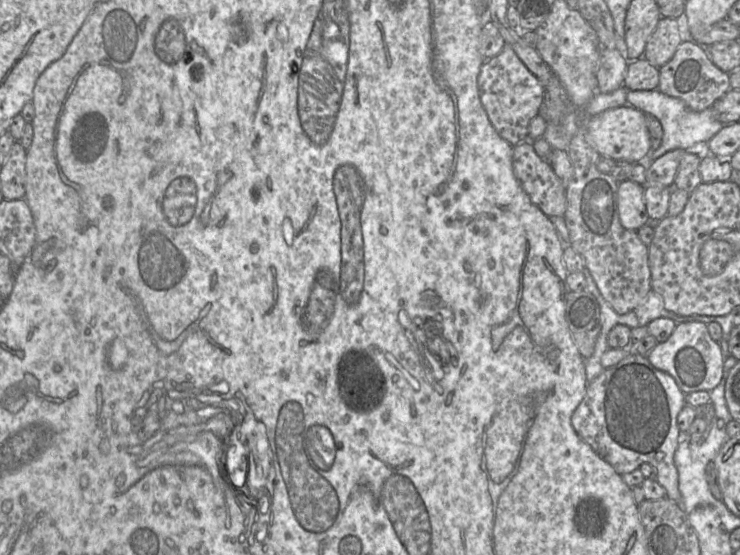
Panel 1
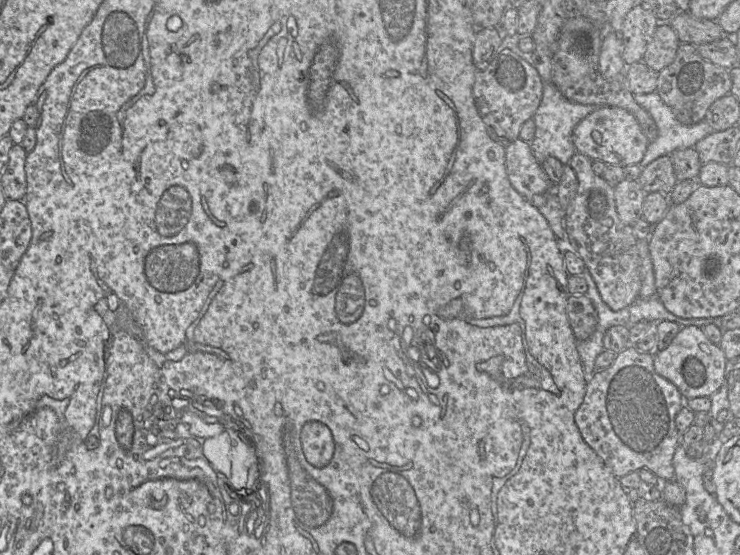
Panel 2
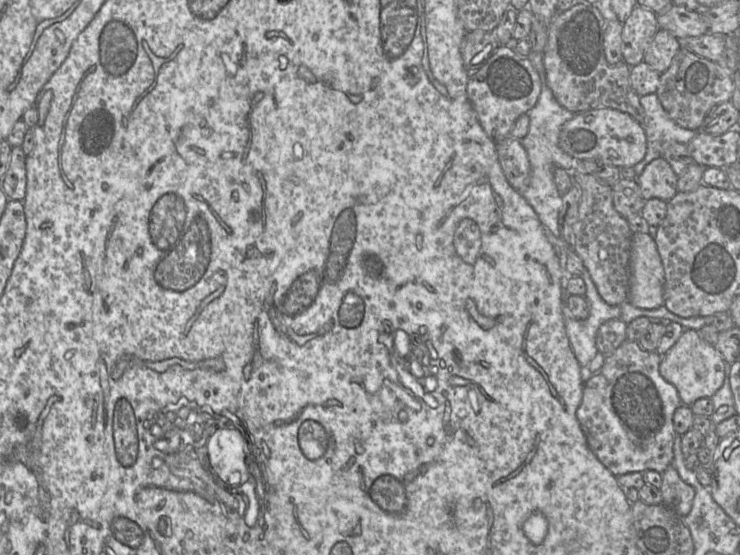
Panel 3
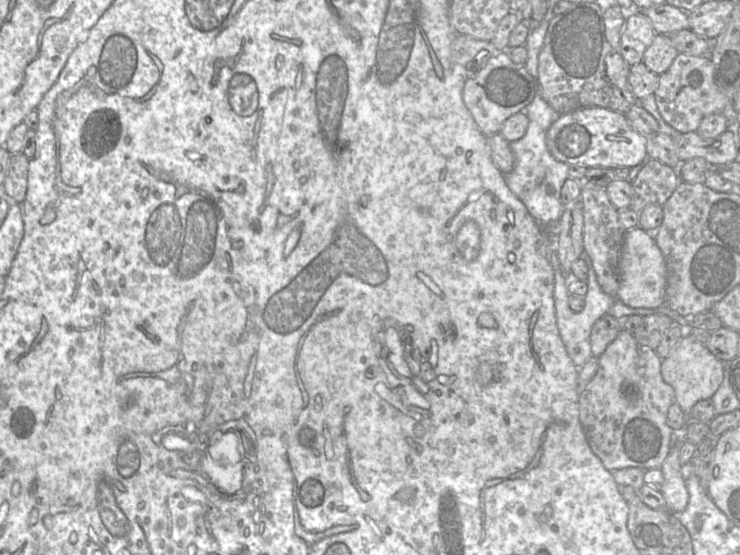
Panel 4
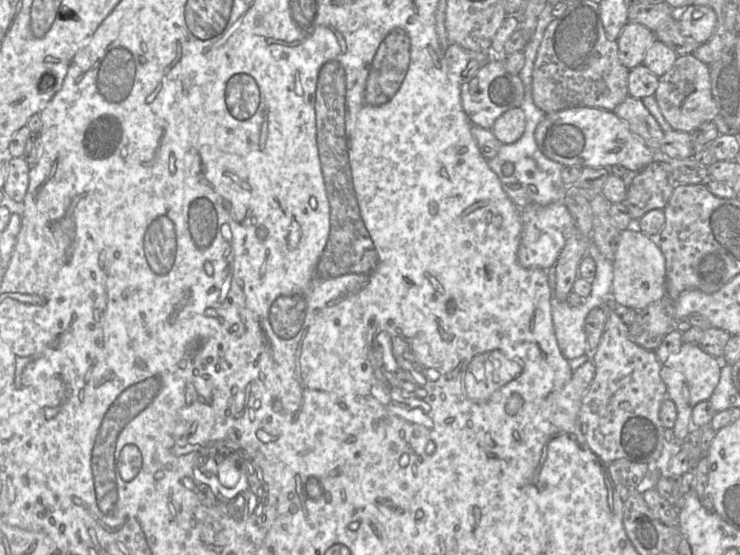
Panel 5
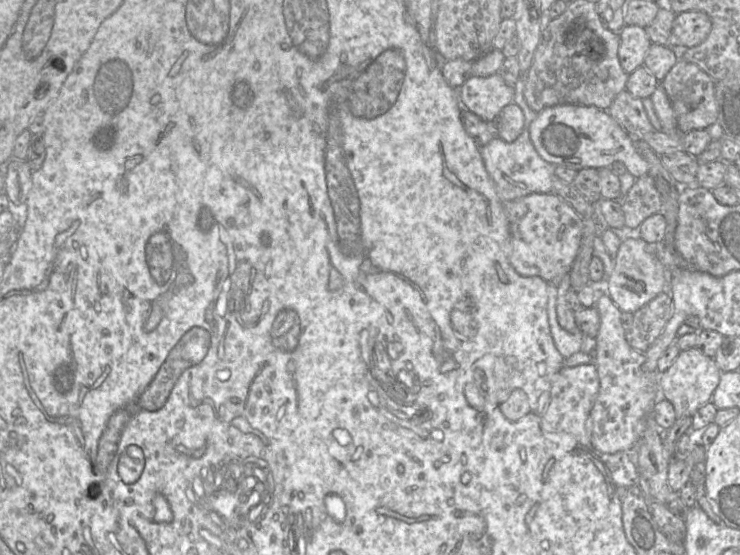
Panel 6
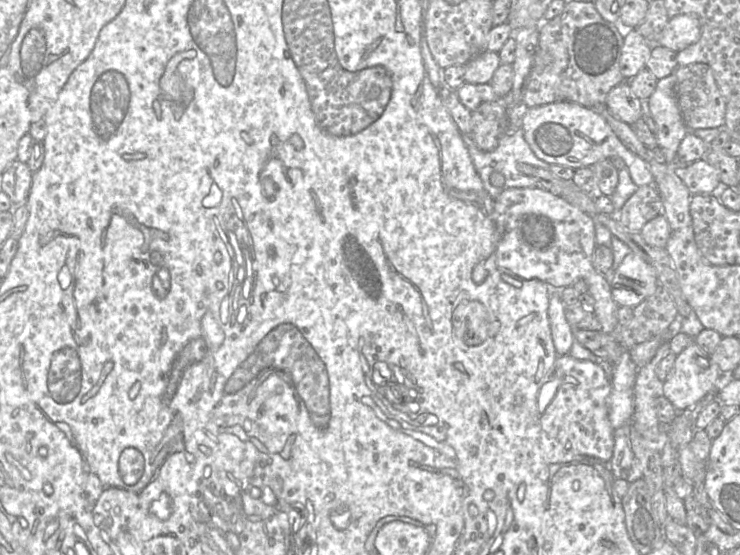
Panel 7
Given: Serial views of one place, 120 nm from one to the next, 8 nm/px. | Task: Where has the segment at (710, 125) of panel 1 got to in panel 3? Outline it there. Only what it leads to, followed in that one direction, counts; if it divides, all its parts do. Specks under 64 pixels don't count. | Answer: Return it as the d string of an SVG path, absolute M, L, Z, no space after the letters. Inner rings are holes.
M657 95L640 96L640 104L644 111L643 129L646 135L646 155L633 168L637 177L652 160L661 157L661 146L665 142L687 144L697 131L685 129L677 125L661 105Z

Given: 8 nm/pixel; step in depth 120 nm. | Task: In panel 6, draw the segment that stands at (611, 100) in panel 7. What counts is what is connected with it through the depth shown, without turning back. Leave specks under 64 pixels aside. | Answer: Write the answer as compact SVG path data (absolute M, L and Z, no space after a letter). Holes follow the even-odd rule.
M623 90L606 111L634 140L643 140L646 134L655 131L642 99L632 96L627 90Z

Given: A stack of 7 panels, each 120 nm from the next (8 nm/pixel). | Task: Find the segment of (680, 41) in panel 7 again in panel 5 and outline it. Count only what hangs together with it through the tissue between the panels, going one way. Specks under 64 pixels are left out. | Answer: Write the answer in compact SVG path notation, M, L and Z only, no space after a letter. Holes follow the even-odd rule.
M688 5L677 13L677 21L684 36L703 44L714 33L717 17L709 6Z

